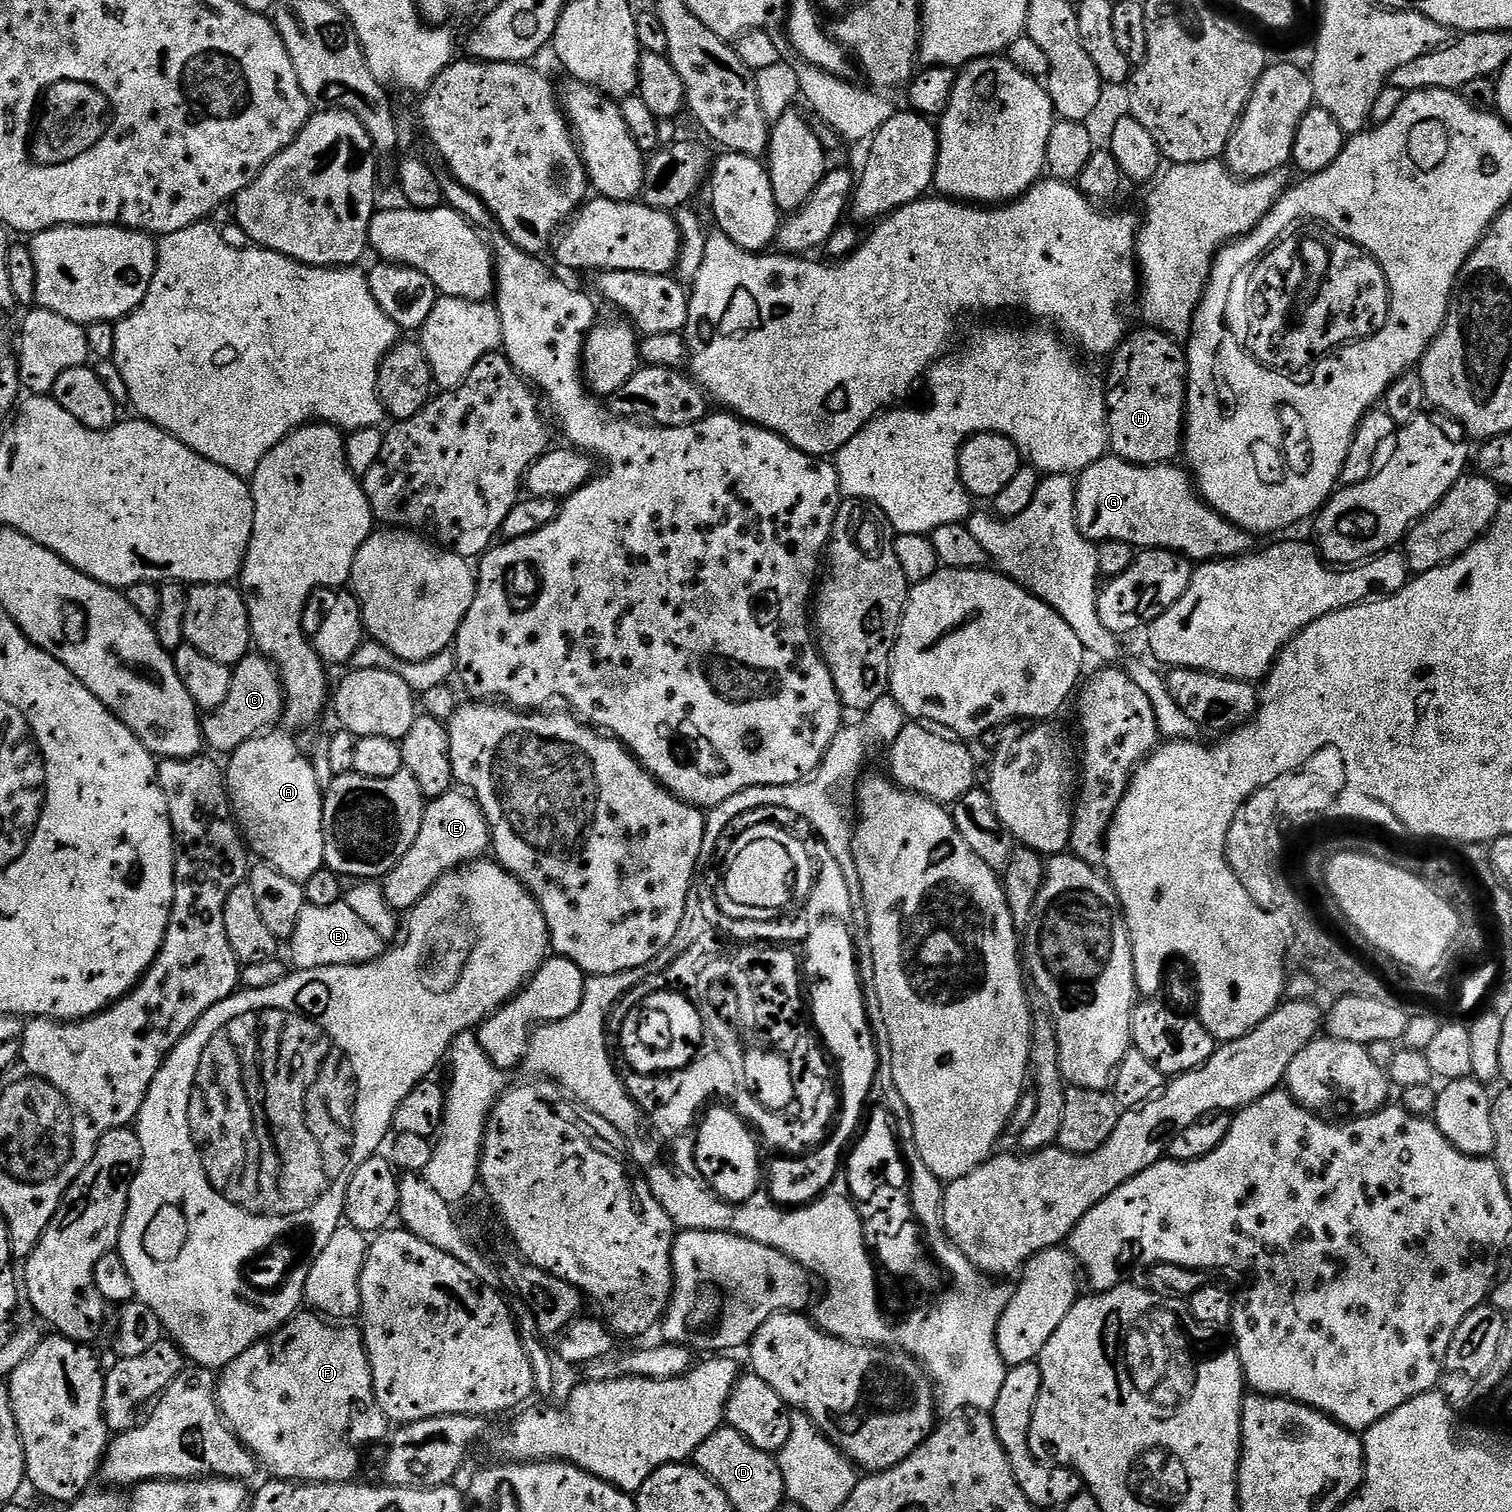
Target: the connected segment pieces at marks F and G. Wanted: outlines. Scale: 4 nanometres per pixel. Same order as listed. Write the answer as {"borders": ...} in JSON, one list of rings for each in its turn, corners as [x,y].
{"borders":[[[[301,1310],[219,1373],[216,1402],[224,1421],[277,1480],[347,1484],[357,1479],[364,1448],[389,1439],[390,1421],[376,1401],[361,1329],[348,1327],[352,1326],[337,1326],[311,1310]]],[[[1109,454],[1084,469],[1076,480],[1076,521],[1085,538],[1093,542],[1126,542],[1137,550],[1165,548],[1168,552],[1177,552],[1186,557],[1189,562],[1231,560],[1253,551],[1253,533],[1244,531],[1237,524],[1231,524],[1215,508],[1210,507],[1200,495],[1191,475],[1178,465],[1176,462],[1131,464],[1129,460]]]]}

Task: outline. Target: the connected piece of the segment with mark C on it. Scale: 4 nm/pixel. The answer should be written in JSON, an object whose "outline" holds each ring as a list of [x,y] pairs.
{"outline":[[[259,654],[244,656],[233,665],[230,692],[222,706],[207,713],[201,719],[201,732],[205,745],[213,753],[231,754],[238,746],[273,727],[283,715],[283,685],[279,673],[267,657]]]}

